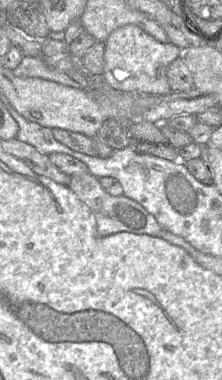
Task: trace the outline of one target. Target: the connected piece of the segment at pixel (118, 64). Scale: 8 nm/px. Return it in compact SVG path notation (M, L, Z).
M134 24L118 27L109 34L104 44L102 78L111 88L156 96L164 96L172 91L168 84L167 68L172 61L182 56L178 46L159 42Z

